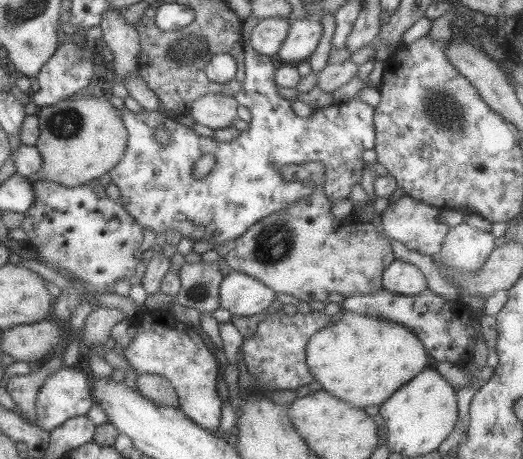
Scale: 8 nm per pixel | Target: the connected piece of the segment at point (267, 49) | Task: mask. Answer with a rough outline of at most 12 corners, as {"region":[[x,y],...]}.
{"region":[[265,18],[249,42],[259,54],[279,53],[289,19]]}

